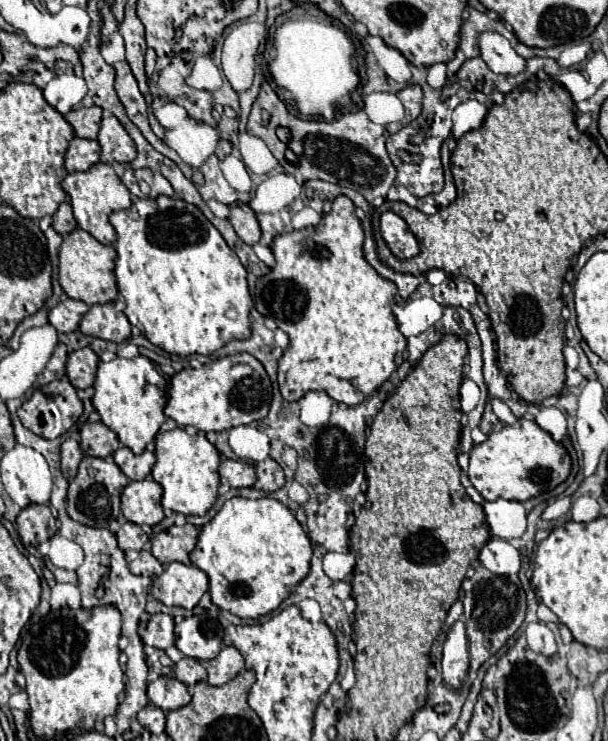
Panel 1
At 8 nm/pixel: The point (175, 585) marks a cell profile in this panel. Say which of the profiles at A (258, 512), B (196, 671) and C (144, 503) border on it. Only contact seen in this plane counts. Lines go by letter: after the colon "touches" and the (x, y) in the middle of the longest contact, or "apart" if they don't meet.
A: touches (204, 574)
B: apart
C: apart

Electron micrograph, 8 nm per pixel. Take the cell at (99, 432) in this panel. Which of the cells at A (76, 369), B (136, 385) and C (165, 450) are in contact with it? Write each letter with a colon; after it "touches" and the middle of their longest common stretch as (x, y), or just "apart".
A: apart
B: touches (113, 431)
C: apart

